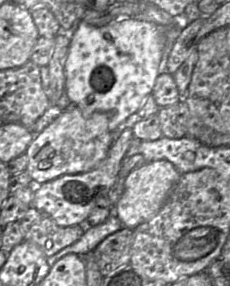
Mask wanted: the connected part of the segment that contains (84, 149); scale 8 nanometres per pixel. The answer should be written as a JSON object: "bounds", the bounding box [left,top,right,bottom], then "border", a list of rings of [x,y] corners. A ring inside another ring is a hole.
{"bounds":[26,106,113,185],"border":[[[72,106],[64,110],[39,134],[35,134],[26,151],[27,171],[35,185],[66,174],[88,172],[105,159],[112,142],[113,132],[109,129],[108,114],[96,111],[84,115],[77,106]]]}

